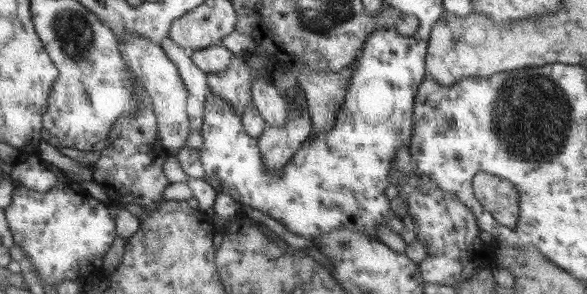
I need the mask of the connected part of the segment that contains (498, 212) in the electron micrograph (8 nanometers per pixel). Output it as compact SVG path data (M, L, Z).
M482 171L473 177L473 189L478 201L498 222L512 229L517 226L520 197L513 182Z

